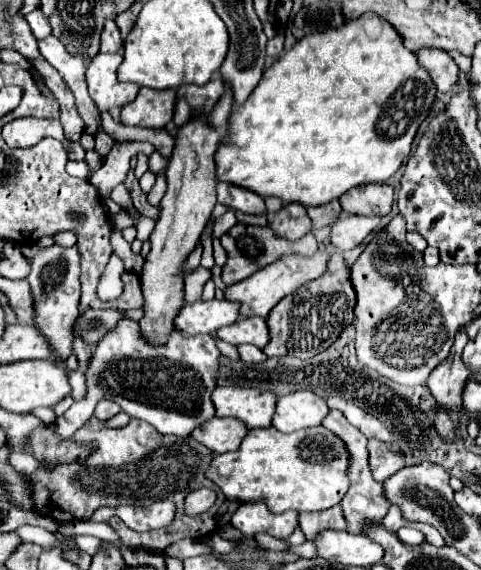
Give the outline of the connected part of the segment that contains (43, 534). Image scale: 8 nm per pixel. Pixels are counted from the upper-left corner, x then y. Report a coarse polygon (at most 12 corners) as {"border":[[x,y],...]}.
{"border":[[21,527],[23,541],[41,547],[63,547],[53,531],[41,527]]}

